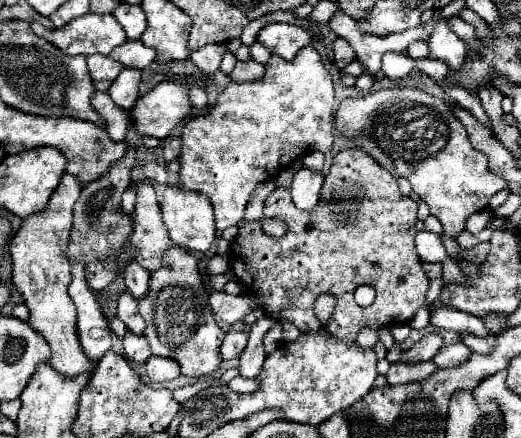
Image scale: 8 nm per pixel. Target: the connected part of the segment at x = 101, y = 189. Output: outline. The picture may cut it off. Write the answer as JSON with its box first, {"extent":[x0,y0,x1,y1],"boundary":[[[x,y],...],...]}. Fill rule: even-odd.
{"extent":[66,147,136,263],"boundary":[[[128,147],[126,155],[118,159],[118,163],[112,163],[102,177],[98,177],[96,181],[88,183],[82,189],[80,199],[74,205],[74,225],[70,233],[70,245],[66,251],[70,261],[92,263],[96,259],[102,259],[104,255],[118,251],[118,247],[122,247],[122,243],[128,239],[132,229],[132,219],[120,213],[120,203],[122,203],[122,193],[132,181],[130,171],[134,167],[134,157],[136,157],[136,149]]]}

